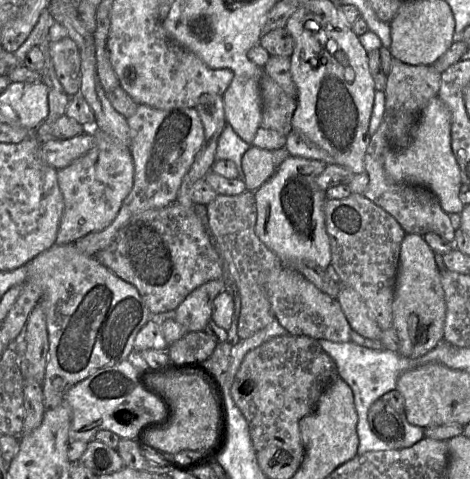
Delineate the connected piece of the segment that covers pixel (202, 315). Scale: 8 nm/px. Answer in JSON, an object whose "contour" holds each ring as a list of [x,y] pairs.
{"contour":[[[222,279],[210,280],[193,290],[175,310],[175,320],[186,330],[204,331],[211,320],[215,297],[225,290]]]}

